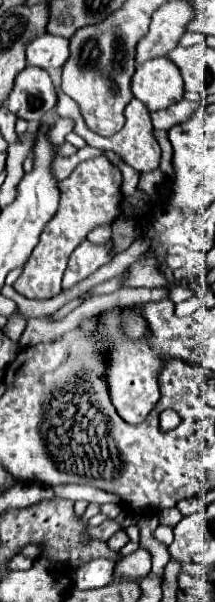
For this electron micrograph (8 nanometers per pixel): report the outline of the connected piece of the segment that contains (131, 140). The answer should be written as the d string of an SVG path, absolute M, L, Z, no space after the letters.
M58 91L58 105L56 105L56 115L62 115L62 117L72 117L76 121L76 127L74 131L86 139L86 143L90 147L100 147L100 149L112 149L116 153L120 153L120 157L124 159L124 163L128 163L132 169L140 171L140 173L148 173L148 171L154 171L160 167L160 157L162 157L162 149L154 137L154 127L152 127L152 121L150 121L150 113L148 109L138 101L138 99L132 99L128 103L128 107L124 109L124 117L126 117L126 125L122 131L118 131L116 135L112 137L102 137L94 131L90 131L90 127L86 127L86 121L78 109L78 103L76 101L70 101L68 95L64 95L62 91Z

